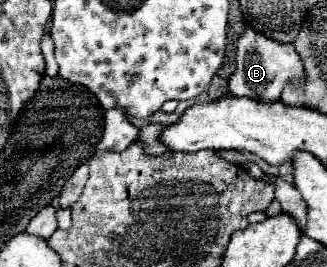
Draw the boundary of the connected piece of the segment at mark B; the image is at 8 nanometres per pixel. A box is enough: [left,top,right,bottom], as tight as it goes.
[228,28,304,102]

